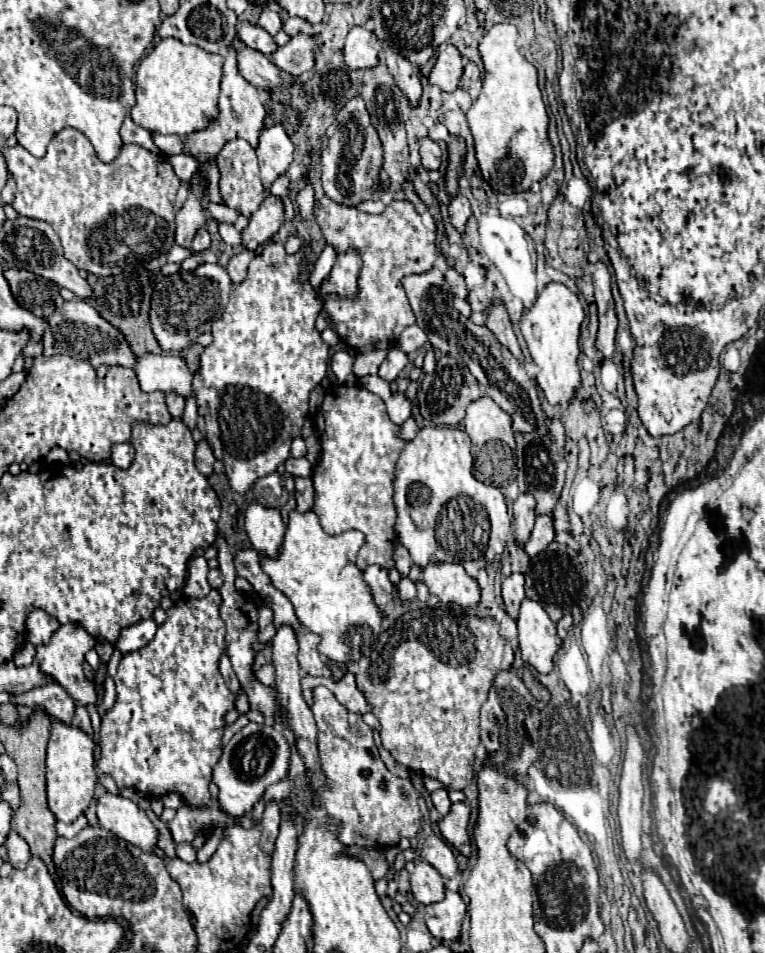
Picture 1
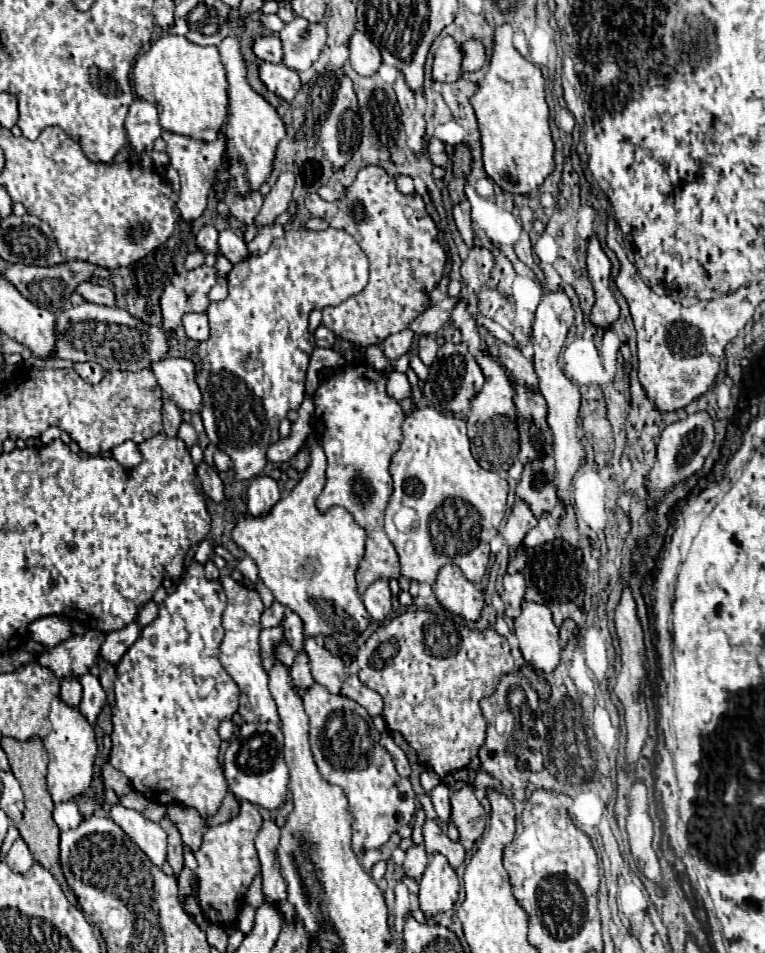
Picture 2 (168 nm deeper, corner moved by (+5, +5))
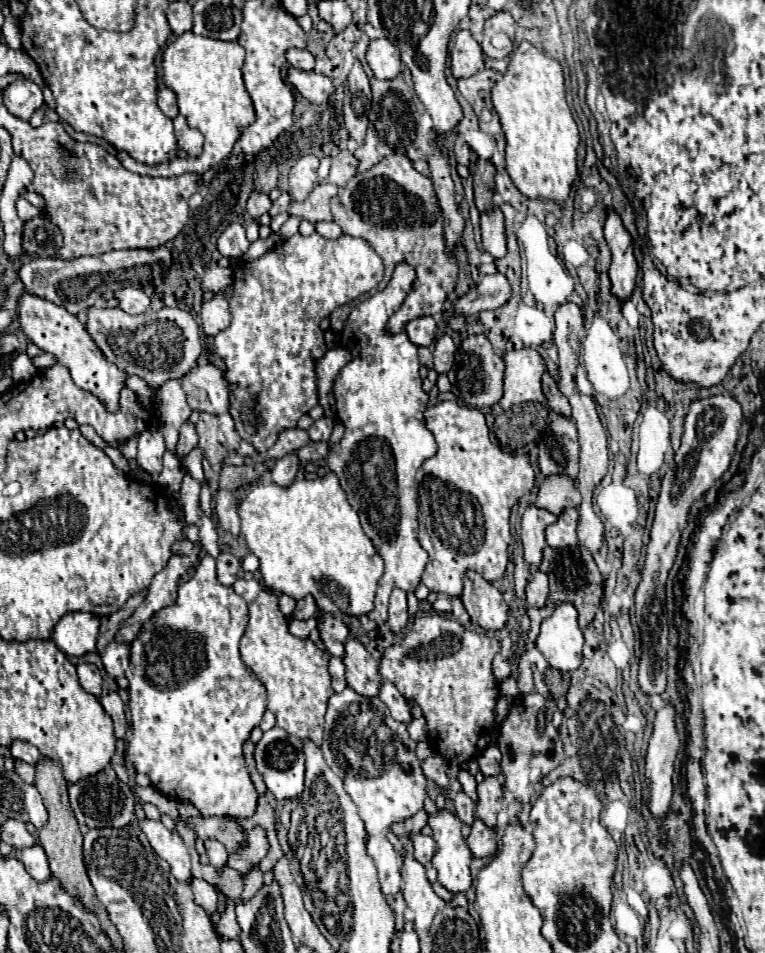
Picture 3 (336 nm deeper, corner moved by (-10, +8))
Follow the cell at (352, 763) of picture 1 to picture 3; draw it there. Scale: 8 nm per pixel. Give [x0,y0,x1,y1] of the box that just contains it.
[322,688,426,900]

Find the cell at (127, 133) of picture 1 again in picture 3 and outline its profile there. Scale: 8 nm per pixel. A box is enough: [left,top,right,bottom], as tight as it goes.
[158,88,178,118]

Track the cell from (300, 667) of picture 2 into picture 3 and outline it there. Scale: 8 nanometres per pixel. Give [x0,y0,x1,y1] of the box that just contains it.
[330,658,346,692]

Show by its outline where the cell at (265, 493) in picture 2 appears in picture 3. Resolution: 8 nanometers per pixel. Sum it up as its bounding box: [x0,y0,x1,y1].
[272,452,300,486]

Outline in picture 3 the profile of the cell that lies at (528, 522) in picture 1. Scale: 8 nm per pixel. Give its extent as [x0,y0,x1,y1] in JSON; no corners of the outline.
[522,506,556,566]

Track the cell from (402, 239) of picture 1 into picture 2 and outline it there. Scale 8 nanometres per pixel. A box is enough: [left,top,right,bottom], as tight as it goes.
[305,167,445,347]

